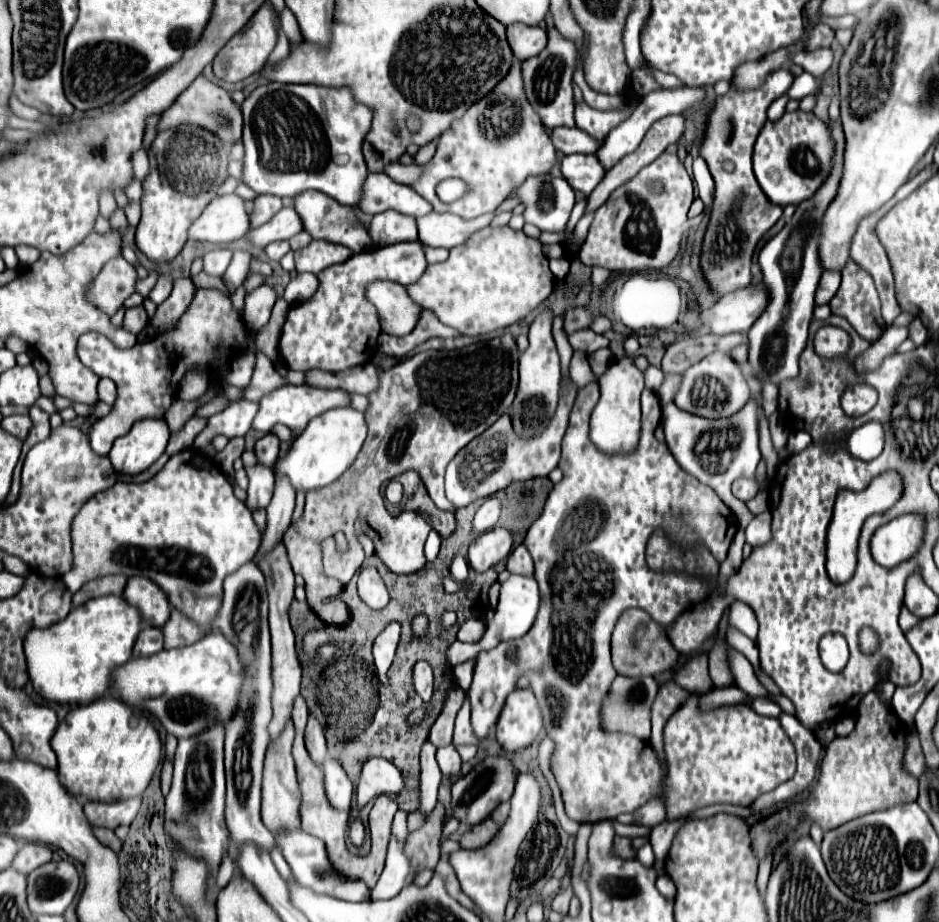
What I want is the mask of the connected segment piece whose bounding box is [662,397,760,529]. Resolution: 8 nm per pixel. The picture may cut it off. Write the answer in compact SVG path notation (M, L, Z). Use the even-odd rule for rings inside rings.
M752 397L750 403L734 417L730 419L702 419L698 415L690 415L682 409L678 409L674 403L670 407L662 409L662 427L666 435L666 443L670 453L676 457L682 469L686 469L690 475L700 479L704 485L712 487L722 501L732 509L732 513L738 517L740 527L744 529L752 521L752 513L748 507L734 499L730 495L730 485L732 481L740 477L756 479L756 467L760 461L760 449L758 449L758 403ZM734 435L738 437L736 441L736 451L734 451Z

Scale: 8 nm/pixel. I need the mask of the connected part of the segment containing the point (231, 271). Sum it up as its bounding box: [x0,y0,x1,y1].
[222,251,250,289]

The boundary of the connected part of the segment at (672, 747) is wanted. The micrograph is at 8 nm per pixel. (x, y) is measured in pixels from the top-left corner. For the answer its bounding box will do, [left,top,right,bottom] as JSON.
[664,695,796,821]

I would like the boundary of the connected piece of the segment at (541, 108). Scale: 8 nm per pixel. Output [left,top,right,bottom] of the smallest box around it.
[522,29,574,127]

